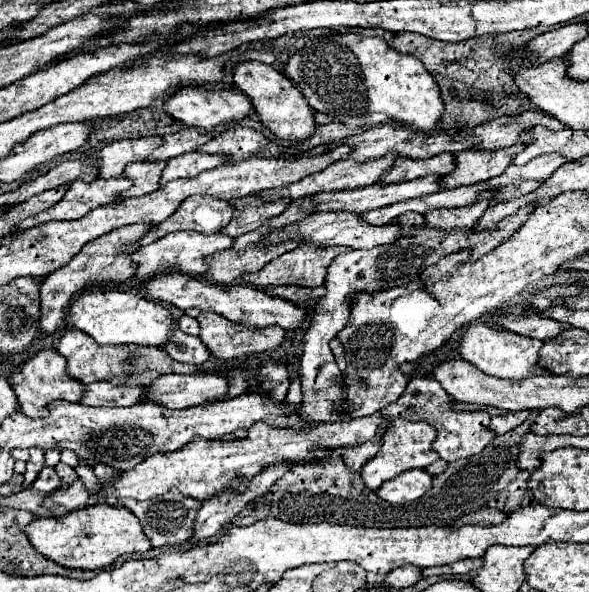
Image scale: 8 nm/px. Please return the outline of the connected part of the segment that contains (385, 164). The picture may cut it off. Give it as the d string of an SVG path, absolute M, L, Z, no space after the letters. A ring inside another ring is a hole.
M386 155L368 163L356 163L352 159L344 159L338 163L332 163L320 173L312 173L284 189L276 191L264 191L260 193L262 201L276 201L276 199L300 199L300 197L312 197L322 191L346 191L346 189L360 189L366 185L372 185L378 181L378 177L388 171L394 163L396 155Z

